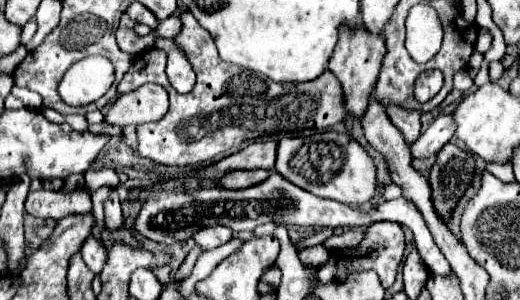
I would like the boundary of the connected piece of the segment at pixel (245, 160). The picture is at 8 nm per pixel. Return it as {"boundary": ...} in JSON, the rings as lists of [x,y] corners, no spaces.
{"boundary":[[[258,140],[246,146],[244,150],[216,162],[206,172],[200,172],[198,176],[200,180],[206,180],[212,186],[216,186],[216,178],[228,170],[254,170],[254,168],[272,170],[276,164],[276,150],[278,150],[276,140]]]}

